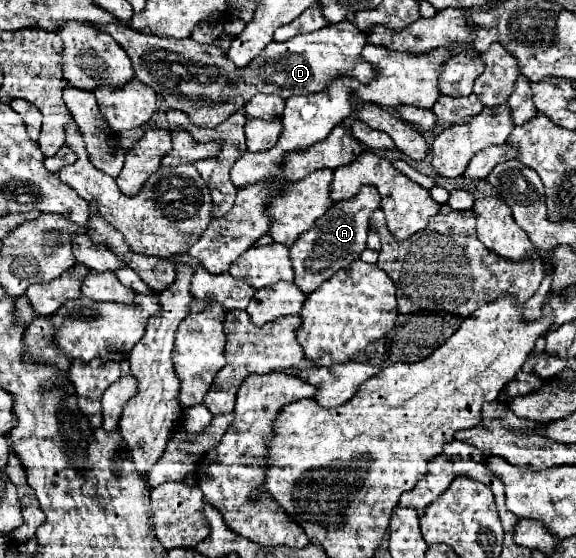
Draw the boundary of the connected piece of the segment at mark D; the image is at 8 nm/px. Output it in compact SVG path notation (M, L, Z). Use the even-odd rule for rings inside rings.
M348 20L330 24L312 34L294 36L286 42L270 42L246 70L238 70L216 44L200 44L192 38L176 40L148 36L134 32L124 24L120 26L118 22L100 26L100 30L106 30L126 50L138 80L150 84L170 108L188 114L190 122L198 128L214 128L222 124L258 92L276 94L288 100L290 96L316 94L342 74L356 78L362 84L374 78L372 66L360 58L366 34Z

